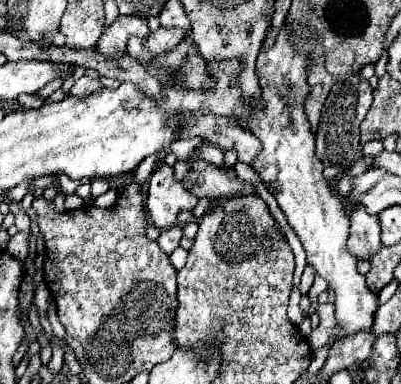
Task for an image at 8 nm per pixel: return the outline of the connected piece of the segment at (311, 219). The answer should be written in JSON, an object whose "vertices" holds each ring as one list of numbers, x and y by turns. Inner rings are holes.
{"vertices":[[284,26,274,46,260,50,256,72,266,106,264,114,256,114,256,118,252,118,250,132,262,142,262,152,256,156,256,162,252,162,252,168,260,174,260,180,272,188,272,194,288,218,288,224,294,228,306,250,308,264,312,264,316,274,328,282,328,290,334,290,336,320,344,336,372,330,374,314,378,310,378,296,366,286,366,278,356,270,356,258,348,254,346,240,350,220,340,198,332,194,326,178,322,176,324,166,314,154,314,136,310,134,304,108,300,106,300,98,308,94,304,58,288,46,288,30,284,30]]}

